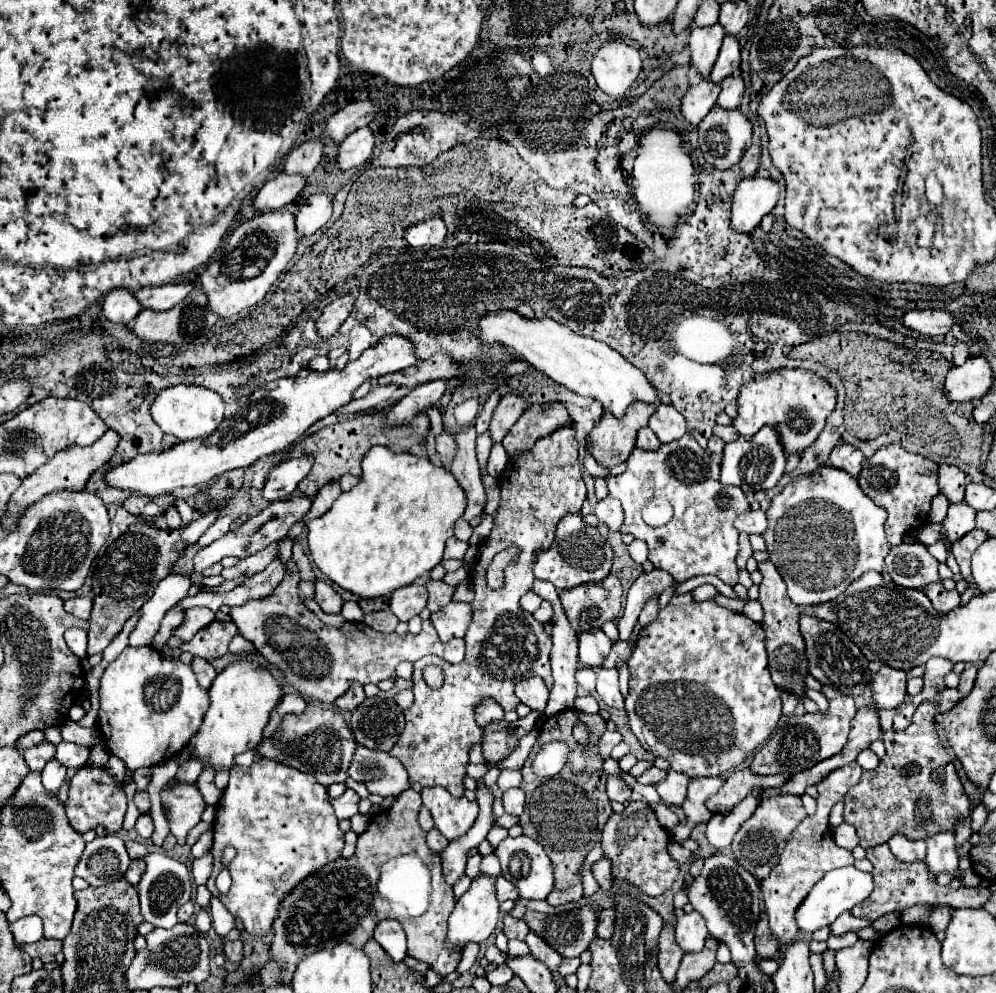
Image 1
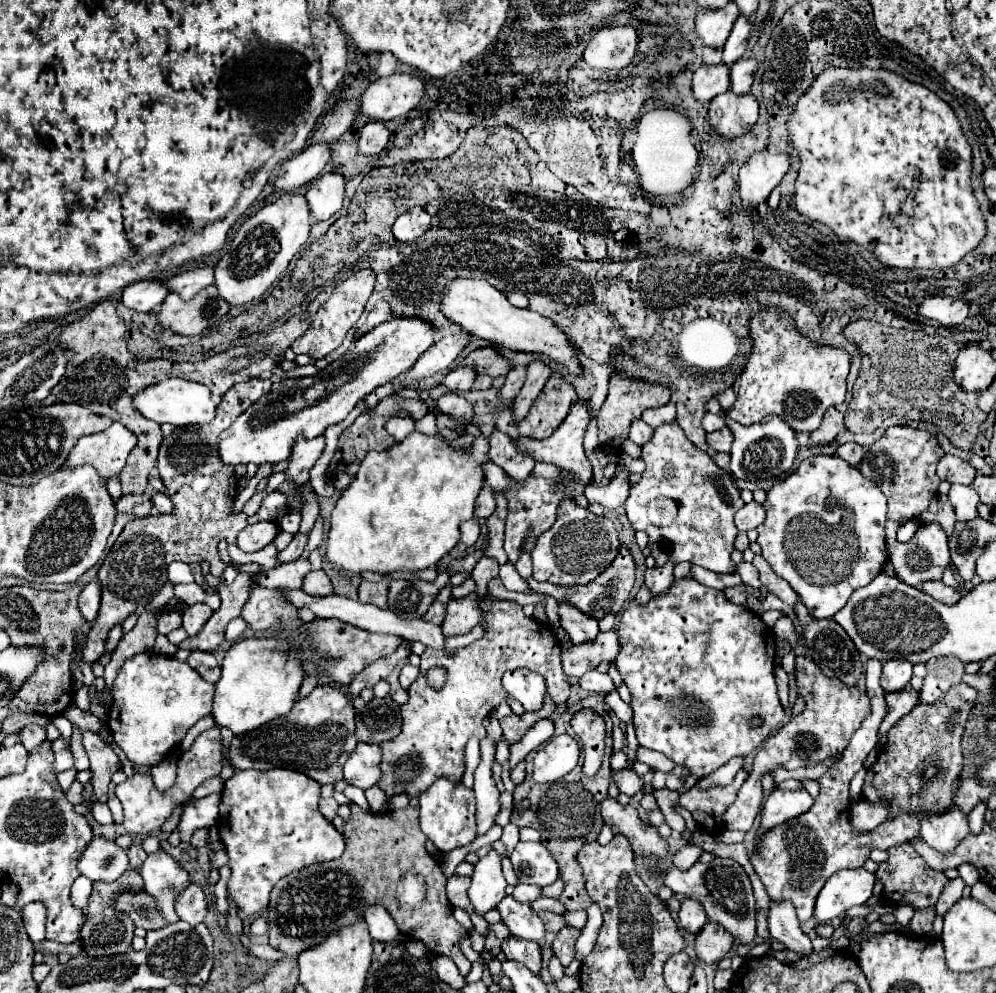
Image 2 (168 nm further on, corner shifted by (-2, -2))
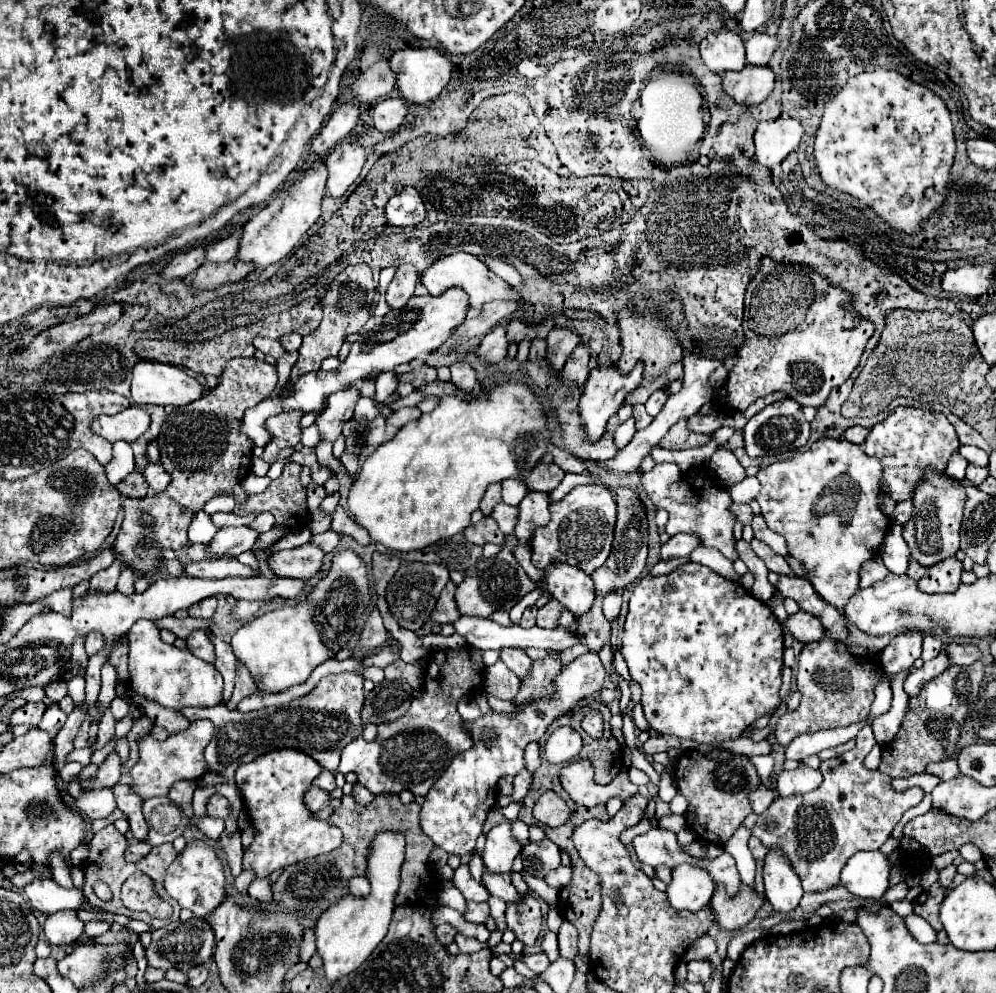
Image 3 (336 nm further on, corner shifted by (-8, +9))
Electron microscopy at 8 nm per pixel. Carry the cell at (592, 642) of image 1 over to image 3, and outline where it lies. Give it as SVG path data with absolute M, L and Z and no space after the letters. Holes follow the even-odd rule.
M549 565L547 591L575 617L585 615L595 601L595 589L589 575L571 565Z

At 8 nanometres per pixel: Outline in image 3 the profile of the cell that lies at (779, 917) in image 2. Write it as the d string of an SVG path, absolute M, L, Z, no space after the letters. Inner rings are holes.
M767 853L763 879L765 879L765 899L773 905L775 911L789 917L799 907L803 889L797 873L793 873L783 853Z

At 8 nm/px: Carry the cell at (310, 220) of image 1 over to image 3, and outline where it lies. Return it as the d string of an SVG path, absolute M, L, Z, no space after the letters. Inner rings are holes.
M343 141L341 145L337 145L325 157L325 167L329 171L329 179L325 187L327 195L339 199L349 189L349 185L353 185L353 181L359 177L365 159L367 159L365 149L359 143Z

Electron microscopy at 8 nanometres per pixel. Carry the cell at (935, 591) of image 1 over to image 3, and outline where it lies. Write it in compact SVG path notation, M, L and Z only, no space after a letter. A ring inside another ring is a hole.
M955 557L949 561L939 561L929 567L925 577L919 579L919 585L925 593L953 593L961 585L961 561Z

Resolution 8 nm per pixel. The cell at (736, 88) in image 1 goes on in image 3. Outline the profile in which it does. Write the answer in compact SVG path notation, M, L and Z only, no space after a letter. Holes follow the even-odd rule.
M755 33L747 43L747 65L759 65L765 67L773 55L773 51L779 47L777 37L771 37L767 33Z

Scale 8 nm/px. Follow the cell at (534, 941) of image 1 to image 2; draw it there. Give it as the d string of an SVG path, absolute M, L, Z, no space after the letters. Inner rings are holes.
M505 896L497 904L497 912L501 914L505 926L511 930L511 934L525 938L525 940L535 940L539 946L545 944L545 928L541 918L531 910L527 904L515 902L513 896Z

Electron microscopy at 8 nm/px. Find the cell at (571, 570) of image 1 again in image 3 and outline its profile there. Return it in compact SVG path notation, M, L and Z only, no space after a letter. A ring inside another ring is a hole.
M595 483L577 485L561 501L551 503L549 511L551 521L545 527L535 529L531 539L531 561L537 565L537 569L547 569L553 563L565 563L579 567L585 573L593 573L607 561L617 517L617 505L609 489Z

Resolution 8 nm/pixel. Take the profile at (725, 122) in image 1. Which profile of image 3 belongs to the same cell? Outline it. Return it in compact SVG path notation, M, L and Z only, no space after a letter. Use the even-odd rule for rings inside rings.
M745 65L741 71L723 75L723 91L739 105L759 105L773 91L775 75L769 67Z

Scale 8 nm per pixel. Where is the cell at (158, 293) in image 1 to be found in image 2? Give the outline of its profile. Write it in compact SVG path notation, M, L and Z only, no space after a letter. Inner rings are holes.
M199 266L173 276L167 286L171 292L177 292L185 300L191 300L199 290L213 284L213 280L213 266Z

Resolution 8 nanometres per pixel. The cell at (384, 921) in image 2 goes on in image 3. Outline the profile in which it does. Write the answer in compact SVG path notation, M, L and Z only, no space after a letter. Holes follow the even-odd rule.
M353 877L353 881L349 881L349 889L355 897L367 897L371 891L371 885L365 877Z

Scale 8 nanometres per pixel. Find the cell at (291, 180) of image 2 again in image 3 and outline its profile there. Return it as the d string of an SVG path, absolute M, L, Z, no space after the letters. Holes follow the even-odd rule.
M347 101L339 105L317 137L311 141L311 153L317 157L325 157L337 143L341 143L357 125L361 113L361 105L357 101Z

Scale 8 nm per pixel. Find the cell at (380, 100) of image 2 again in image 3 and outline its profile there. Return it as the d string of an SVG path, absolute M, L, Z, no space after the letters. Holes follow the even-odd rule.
M403 49L391 55L389 59L391 71L395 73L395 89L407 103L427 103L433 101L443 87L449 83L455 65L449 61L447 55L435 49Z

